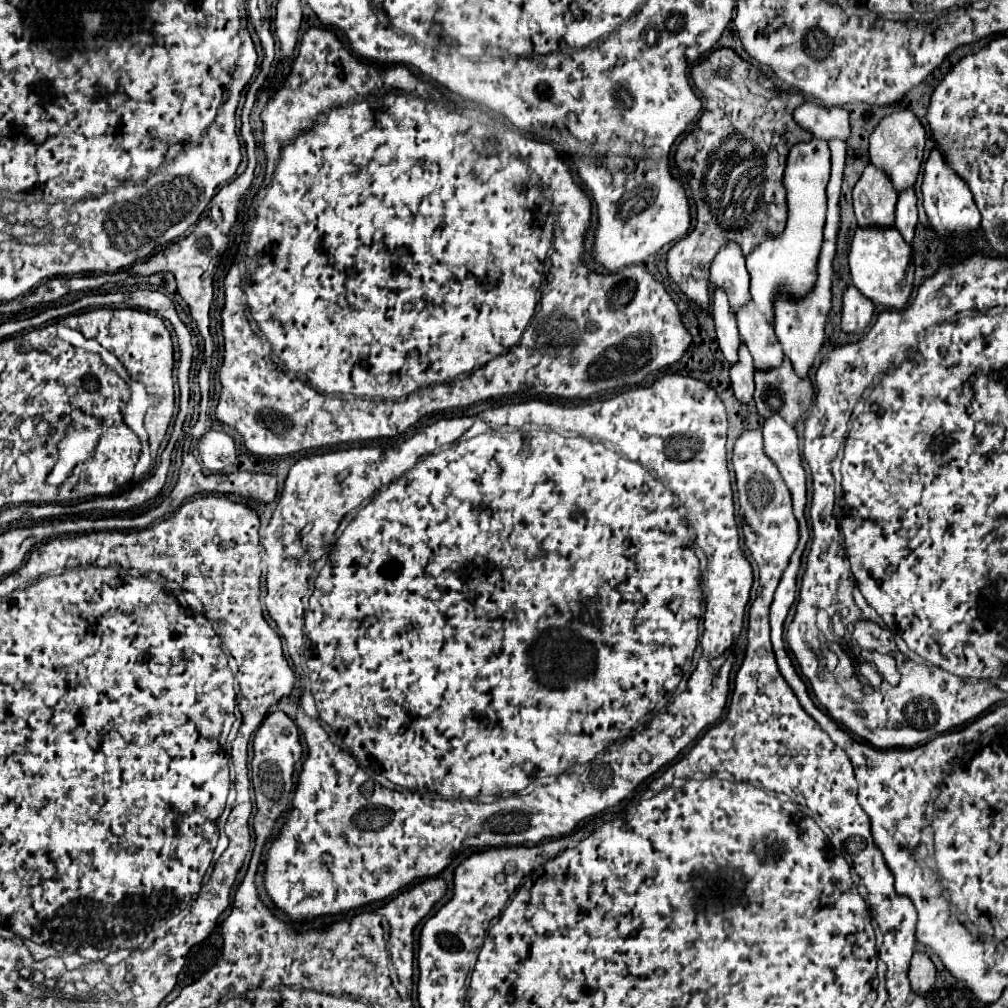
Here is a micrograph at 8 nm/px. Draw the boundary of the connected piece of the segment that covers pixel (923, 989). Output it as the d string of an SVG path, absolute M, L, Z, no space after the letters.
M915 952L909 966L911 988L917 994L927 994L935 982L935 964L925 952Z

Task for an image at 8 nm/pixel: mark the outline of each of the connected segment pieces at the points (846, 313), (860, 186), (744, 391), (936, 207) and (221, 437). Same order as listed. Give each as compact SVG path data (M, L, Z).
M849 284L843 292L841 328L849 334L861 334L869 326L873 310L875 304L867 296L859 294L859 290L853 284Z
M869 164L853 188L853 208L859 226L893 226L897 194L891 178Z
M741 342L739 360L731 366L729 376L731 376L735 398L743 404L753 404L753 372L755 372L755 366L751 362L751 354L747 346L743 346Z
M935 146L925 162L925 172L923 172L923 184L921 184L921 192L923 192L923 208L927 212L929 224L933 226L933 230L939 236L945 234L961 234L961 232L973 232L979 228L981 224L981 214L973 202L973 194L969 190L967 184L963 184L963 180L955 174L955 170L951 170L945 164L943 152L939 150L939 146Z
M209 430L199 442L199 456L203 466L211 472L227 472L237 466L235 442L225 432Z

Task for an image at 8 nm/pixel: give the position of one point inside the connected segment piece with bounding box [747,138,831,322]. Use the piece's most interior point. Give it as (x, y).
(787, 263)

